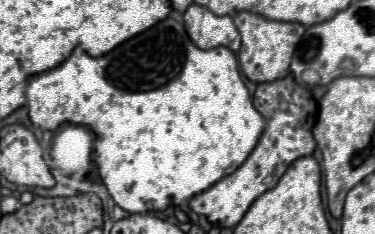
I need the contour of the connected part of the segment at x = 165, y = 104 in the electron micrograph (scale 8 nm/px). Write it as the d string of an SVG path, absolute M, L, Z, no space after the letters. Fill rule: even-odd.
M173 16L163 18L99 58L89 56L77 46L57 68L33 74L27 80L25 98L31 122L43 130L53 132L65 122L91 128L93 158L89 163L95 163L97 153L103 184L115 204L131 214L153 214L167 206L179 206L235 172L259 142L265 126L239 74L235 52L225 46L211 50L197 48L191 44L183 22Z

